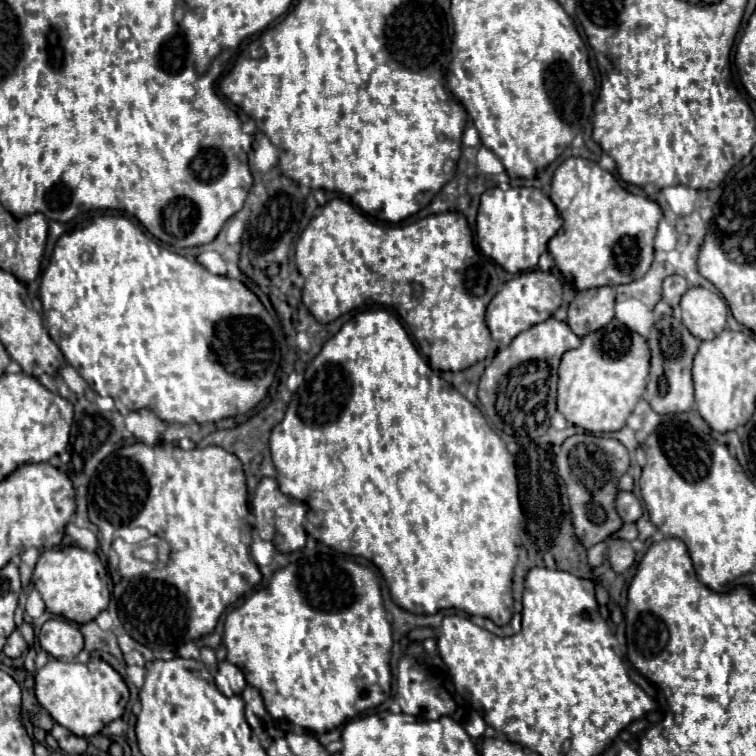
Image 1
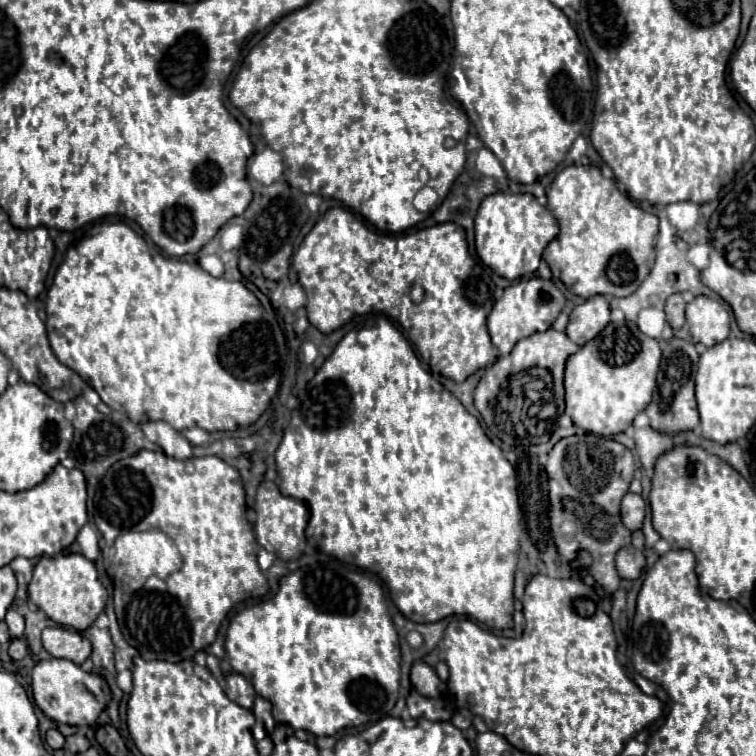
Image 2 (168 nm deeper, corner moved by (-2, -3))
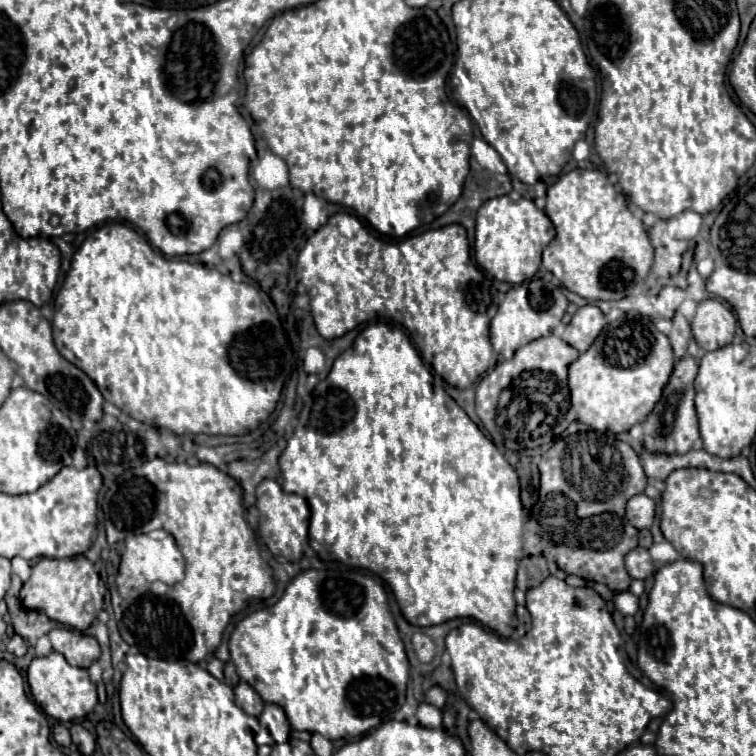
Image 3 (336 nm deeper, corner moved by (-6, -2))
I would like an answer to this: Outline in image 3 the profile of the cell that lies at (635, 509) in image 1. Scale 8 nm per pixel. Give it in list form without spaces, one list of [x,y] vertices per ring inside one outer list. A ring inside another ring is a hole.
[[[636,494],[628,500],[626,504],[626,518],[630,520],[630,524],[638,530],[642,528],[650,528],[654,522],[654,512],[656,512],[656,504],[652,498],[648,498],[646,494]]]

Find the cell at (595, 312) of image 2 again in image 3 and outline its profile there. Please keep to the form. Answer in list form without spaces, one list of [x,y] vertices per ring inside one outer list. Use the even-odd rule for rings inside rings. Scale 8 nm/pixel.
[[[594,304],[582,306],[582,308],[578,308],[578,312],[572,316],[570,324],[566,326],[562,340],[568,342],[570,346],[574,346],[578,352],[586,352],[606,324],[608,324],[606,316],[598,306],[594,306]]]

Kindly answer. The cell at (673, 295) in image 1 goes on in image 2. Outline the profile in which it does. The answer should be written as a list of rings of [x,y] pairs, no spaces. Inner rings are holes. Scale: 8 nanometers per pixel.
[[[680,293],[672,295],[668,301],[666,301],[666,319],[670,323],[670,327],[674,331],[678,331],[682,325],[684,325],[684,307],[686,307],[686,301]]]

